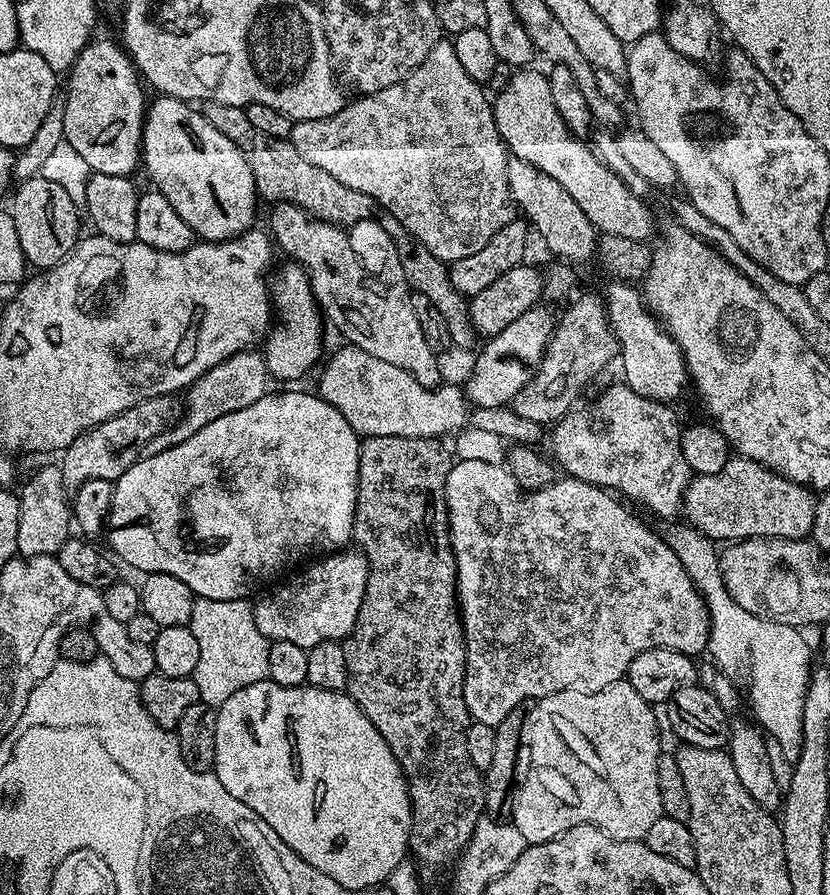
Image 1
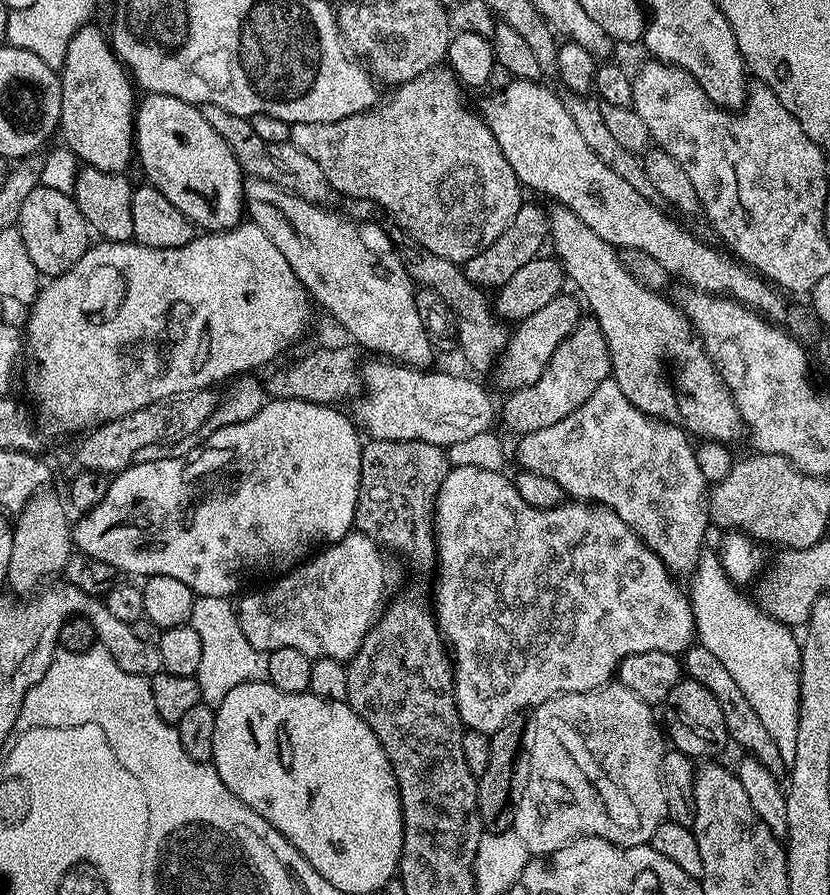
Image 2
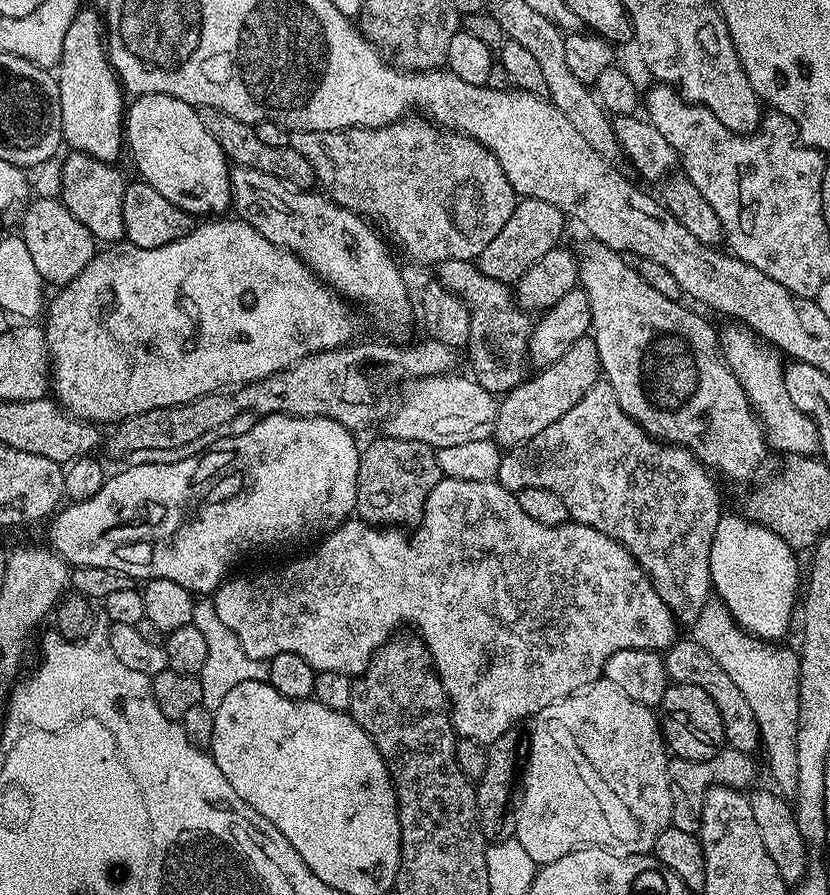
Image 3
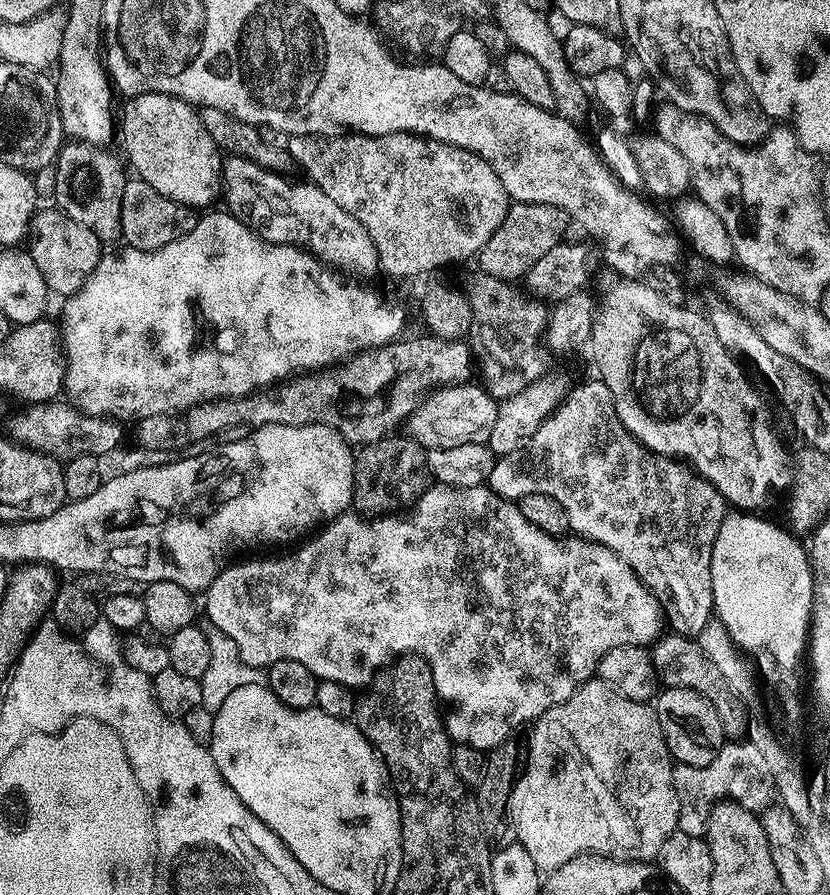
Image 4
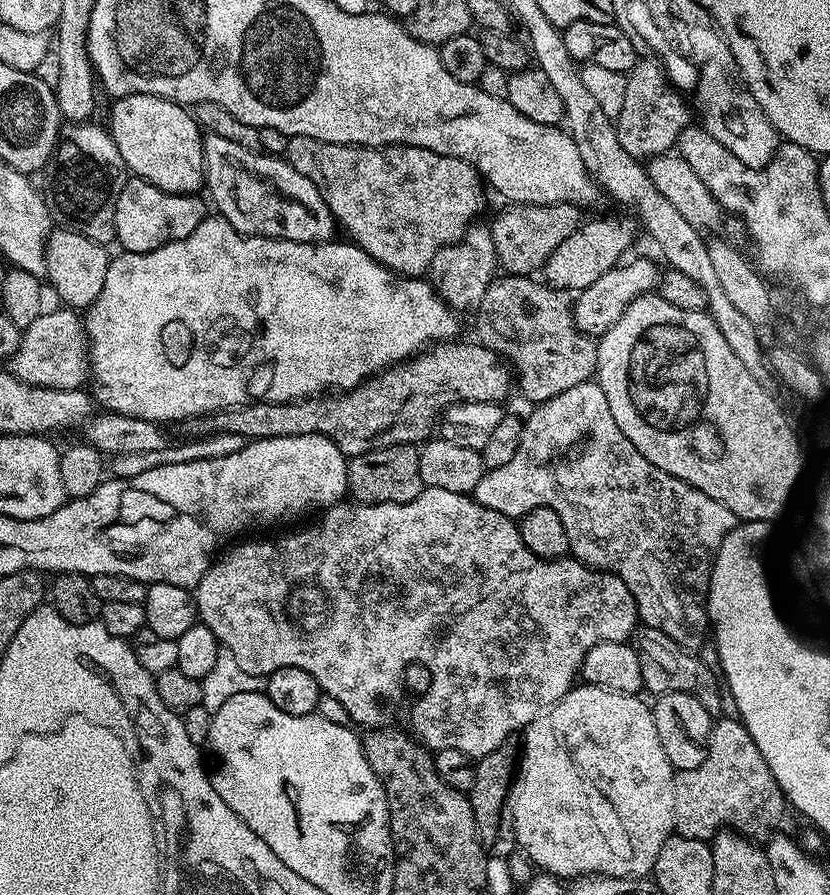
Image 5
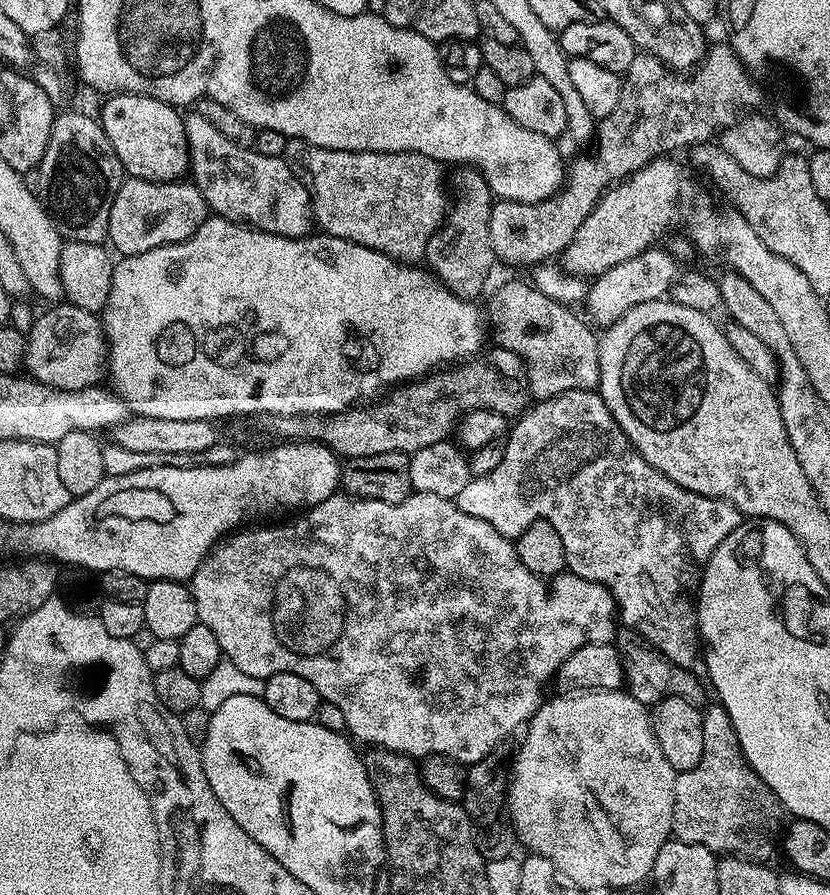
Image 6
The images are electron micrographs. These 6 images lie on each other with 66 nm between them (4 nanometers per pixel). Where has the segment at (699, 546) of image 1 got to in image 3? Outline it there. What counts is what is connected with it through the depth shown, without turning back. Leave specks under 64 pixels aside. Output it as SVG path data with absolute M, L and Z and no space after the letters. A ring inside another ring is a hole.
M709 599L700 607L700 613L690 625L691 639L697 640L706 651L730 674L730 678L746 694L754 718L758 718L762 754L768 758L768 768L772 771L772 780L781 793L791 793L798 786L798 710L800 709L800 658L795 651L783 648L780 642L769 642L758 635L749 634L728 612L728 607L719 599Z

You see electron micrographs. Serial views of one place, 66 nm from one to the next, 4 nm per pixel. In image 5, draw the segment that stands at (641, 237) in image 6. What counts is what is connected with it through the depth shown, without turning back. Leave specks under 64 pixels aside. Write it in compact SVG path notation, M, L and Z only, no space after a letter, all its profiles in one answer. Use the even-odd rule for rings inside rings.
M604 216L601 220L590 221L589 224L588 221L581 223L580 227L574 230L574 234L570 234L570 238L566 238L566 242L562 242L562 246L558 246L554 254L550 254L544 264L542 276L545 276L543 279L548 287L575 294L590 286L590 282L598 282L602 274L617 267L625 259L624 251L631 246L632 235L637 228L637 225L633 224L624 216Z

